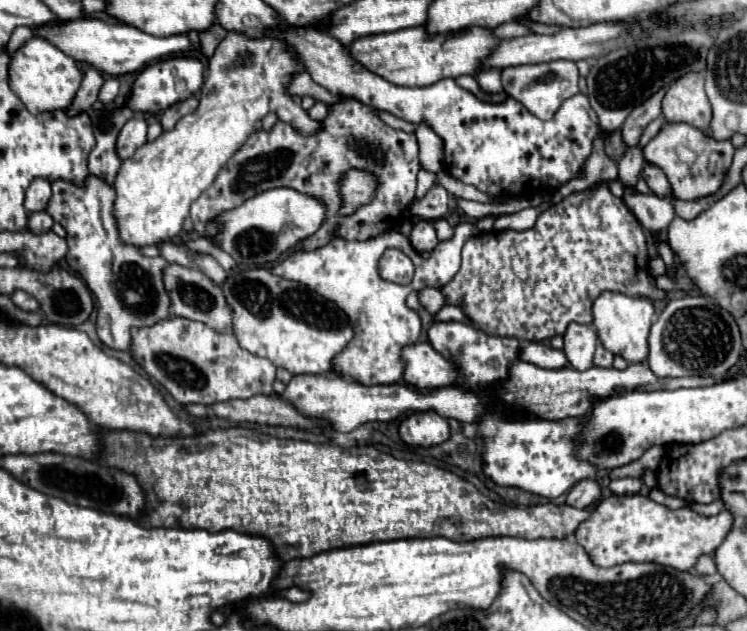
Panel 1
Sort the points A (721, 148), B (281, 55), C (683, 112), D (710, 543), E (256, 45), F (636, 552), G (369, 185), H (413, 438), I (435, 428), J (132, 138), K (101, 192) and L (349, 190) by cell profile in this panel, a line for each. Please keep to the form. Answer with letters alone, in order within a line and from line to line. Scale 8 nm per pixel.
A
B E
C
D F
G L
H I
J
K

